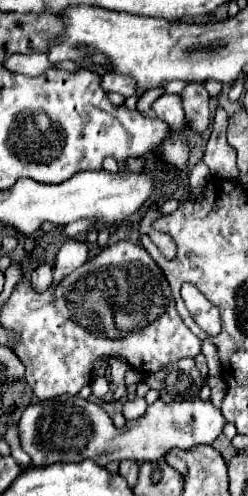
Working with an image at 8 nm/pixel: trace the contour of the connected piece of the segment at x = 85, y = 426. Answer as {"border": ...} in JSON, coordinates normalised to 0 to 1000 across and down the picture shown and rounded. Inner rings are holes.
{"border":[[[319,798],[198,802],[101,823],[77,851],[85,903],[125,919],[133,940],[198,940],[222,931],[335,931],[351,923],[423,940],[504,923],[544,931],[633,931],[690,903],[770,903],[794,895],[851,895],[899,867],[899,835],[851,810],[738,806],[657,815],[633,806],[593,831],[496,863],[464,863],[440,835],[359,806]]]}

